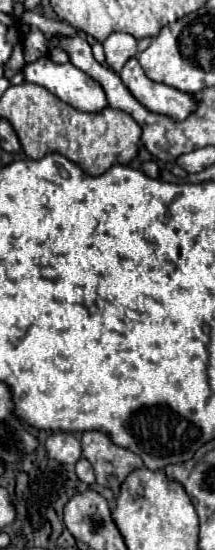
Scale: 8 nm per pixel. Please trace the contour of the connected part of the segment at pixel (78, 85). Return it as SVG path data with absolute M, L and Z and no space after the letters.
M48 55L32 61L32 63L26 63L24 69L22 69L22 75L28 83L36 83L36 85L42 85L46 87L50 93L54 93L58 99L62 99L64 103L76 107L78 111L86 111L86 113L96 113L96 111L102 111L108 103L106 103L106 93L102 89L102 85L98 81L94 81L90 75L86 75L82 69L74 67L72 63L64 63L64 65L58 65L54 63Z

